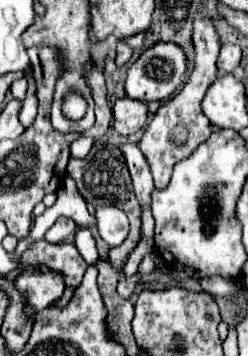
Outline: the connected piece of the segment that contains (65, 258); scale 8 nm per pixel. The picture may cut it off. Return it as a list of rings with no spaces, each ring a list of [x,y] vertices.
[[[41,240],[35,248],[27,250],[21,264],[25,266],[39,266],[45,264],[55,272],[61,272],[65,276],[67,286],[79,286],[83,280],[83,274],[87,270],[85,260],[77,252],[75,244],[61,242],[61,244],[49,244]]]

